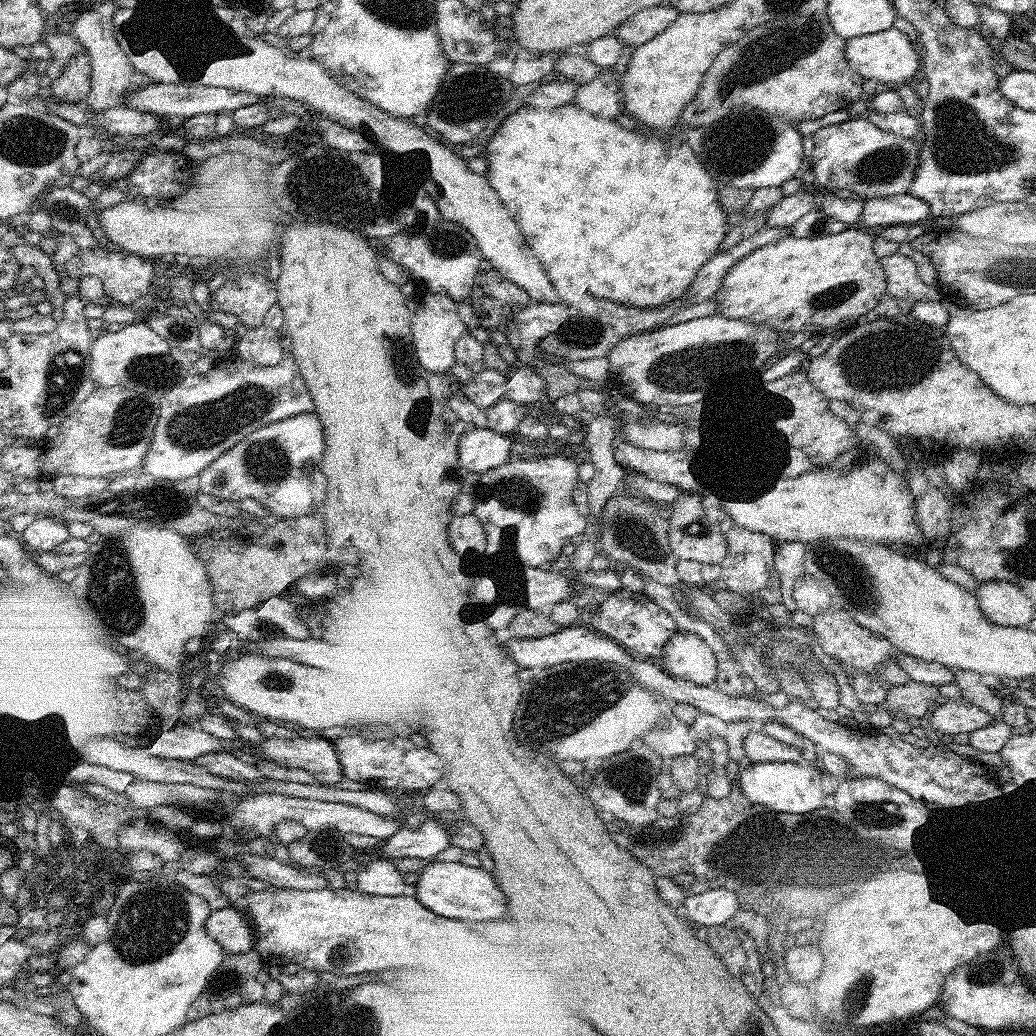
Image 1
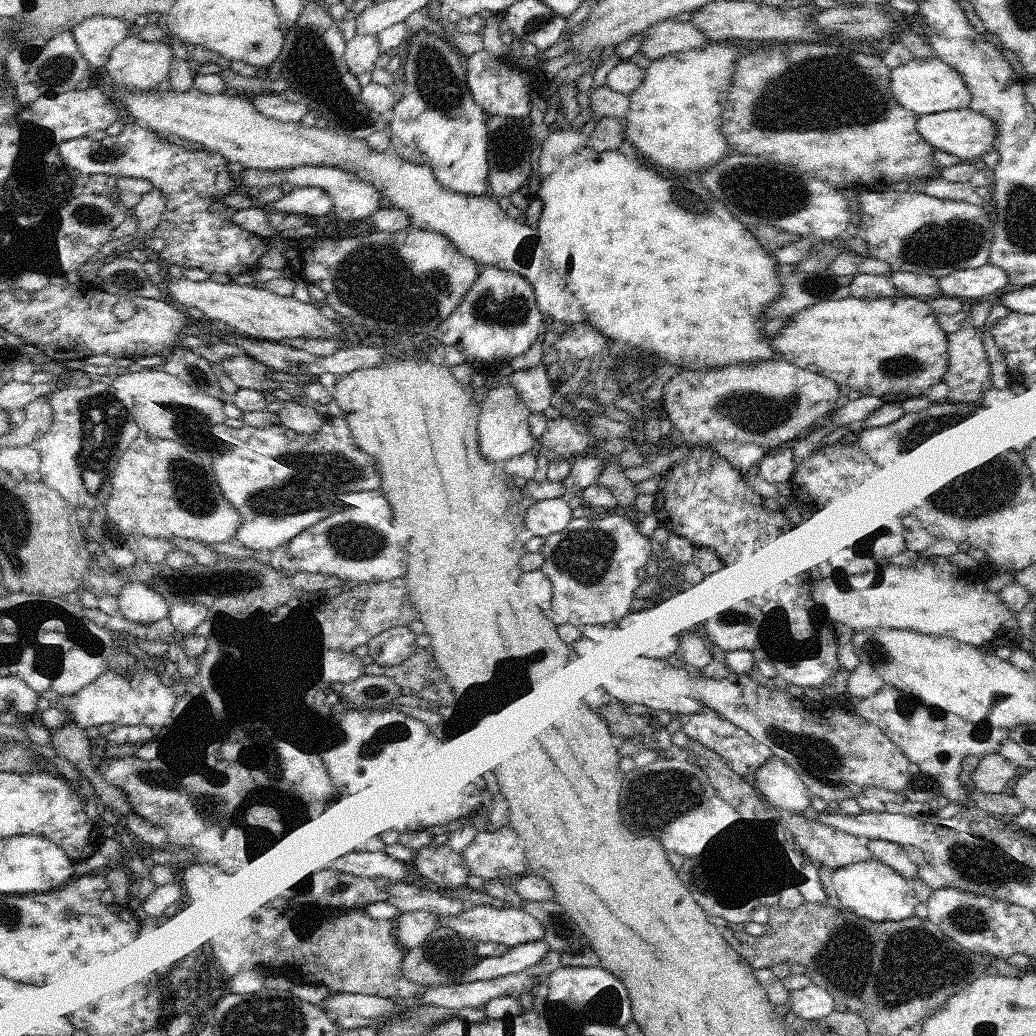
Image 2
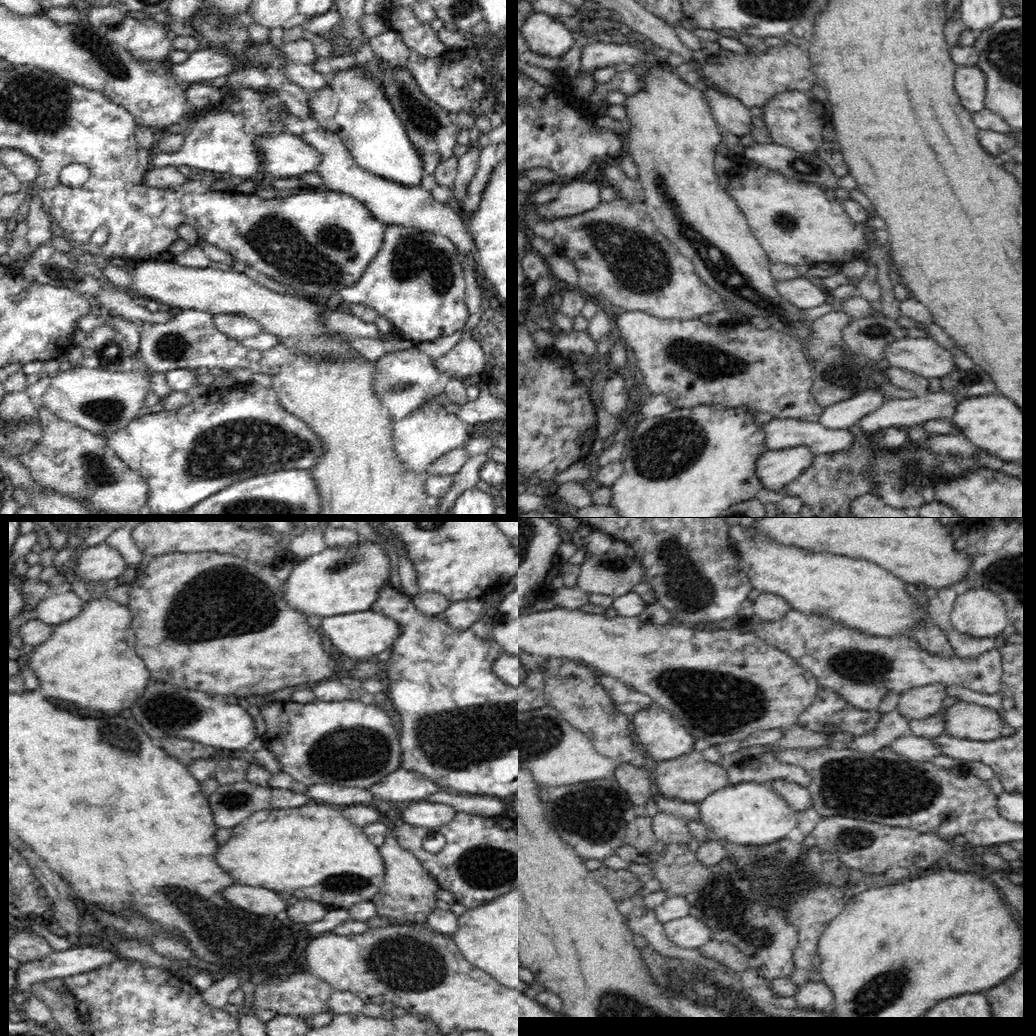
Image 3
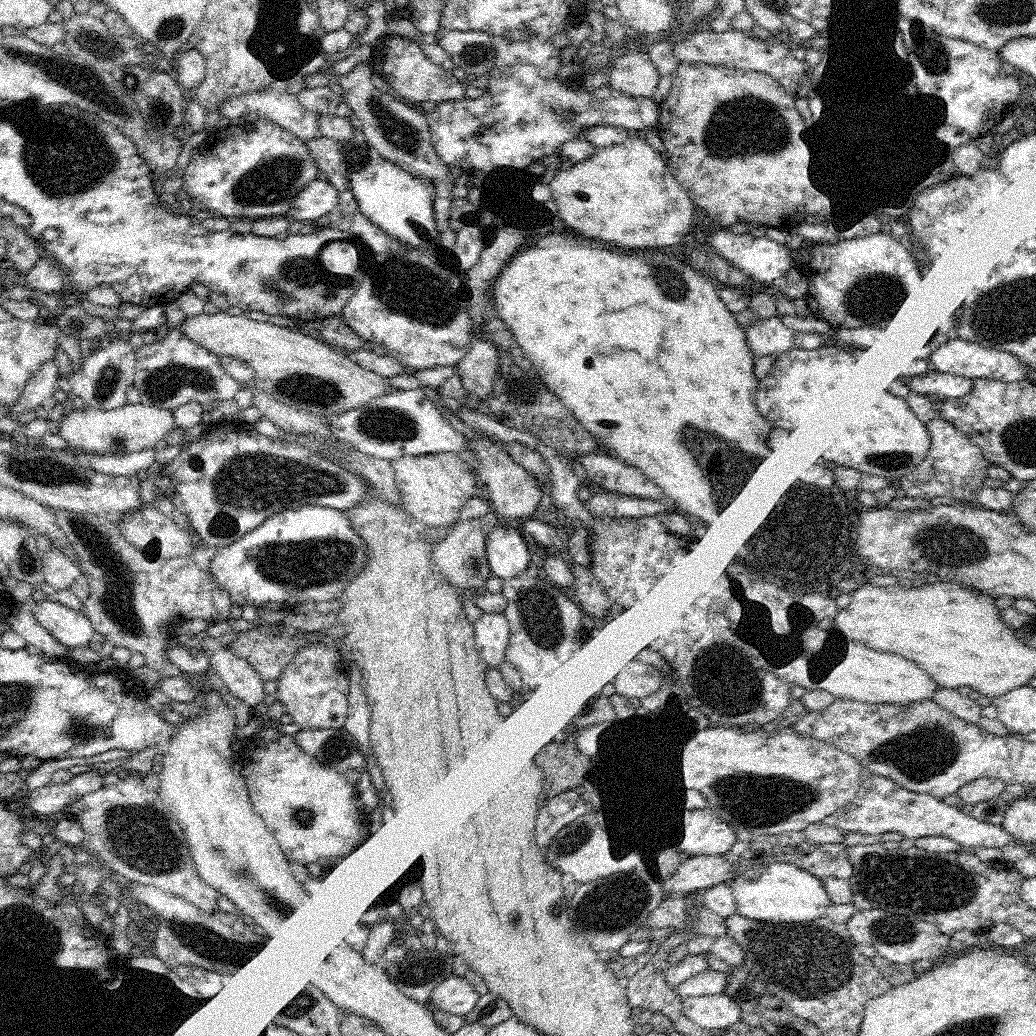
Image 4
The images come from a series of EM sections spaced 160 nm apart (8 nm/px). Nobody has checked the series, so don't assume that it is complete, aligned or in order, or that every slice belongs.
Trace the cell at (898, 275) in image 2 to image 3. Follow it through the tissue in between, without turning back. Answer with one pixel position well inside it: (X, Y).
(341, 796)

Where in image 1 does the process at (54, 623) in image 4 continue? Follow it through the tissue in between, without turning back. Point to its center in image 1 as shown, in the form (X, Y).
(47, 534)

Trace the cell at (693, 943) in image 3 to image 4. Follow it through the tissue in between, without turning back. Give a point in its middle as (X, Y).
(711, 1012)

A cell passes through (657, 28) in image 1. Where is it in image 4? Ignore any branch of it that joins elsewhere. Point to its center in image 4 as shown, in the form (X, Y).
(636, 75)

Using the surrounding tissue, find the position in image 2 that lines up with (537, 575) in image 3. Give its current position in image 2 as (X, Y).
(629, 595)

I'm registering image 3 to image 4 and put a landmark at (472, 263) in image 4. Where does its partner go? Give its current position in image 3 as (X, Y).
(468, 219)

